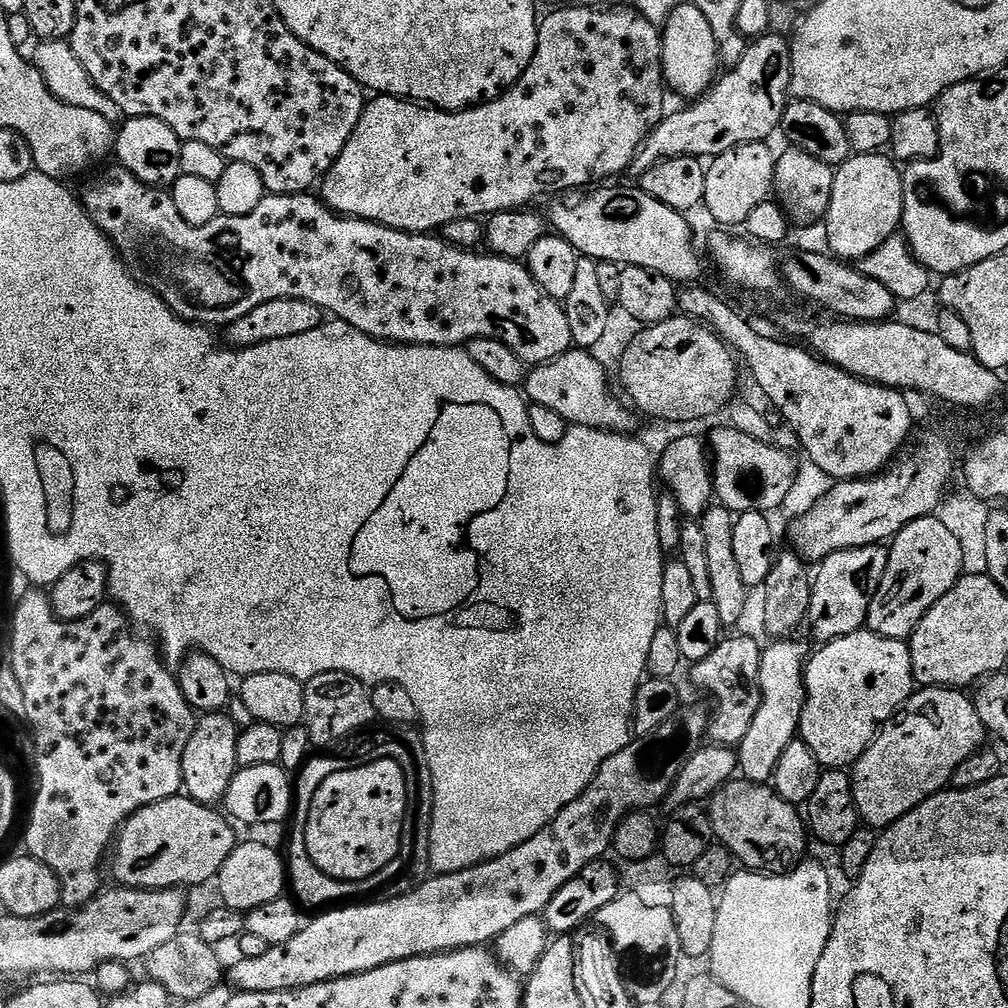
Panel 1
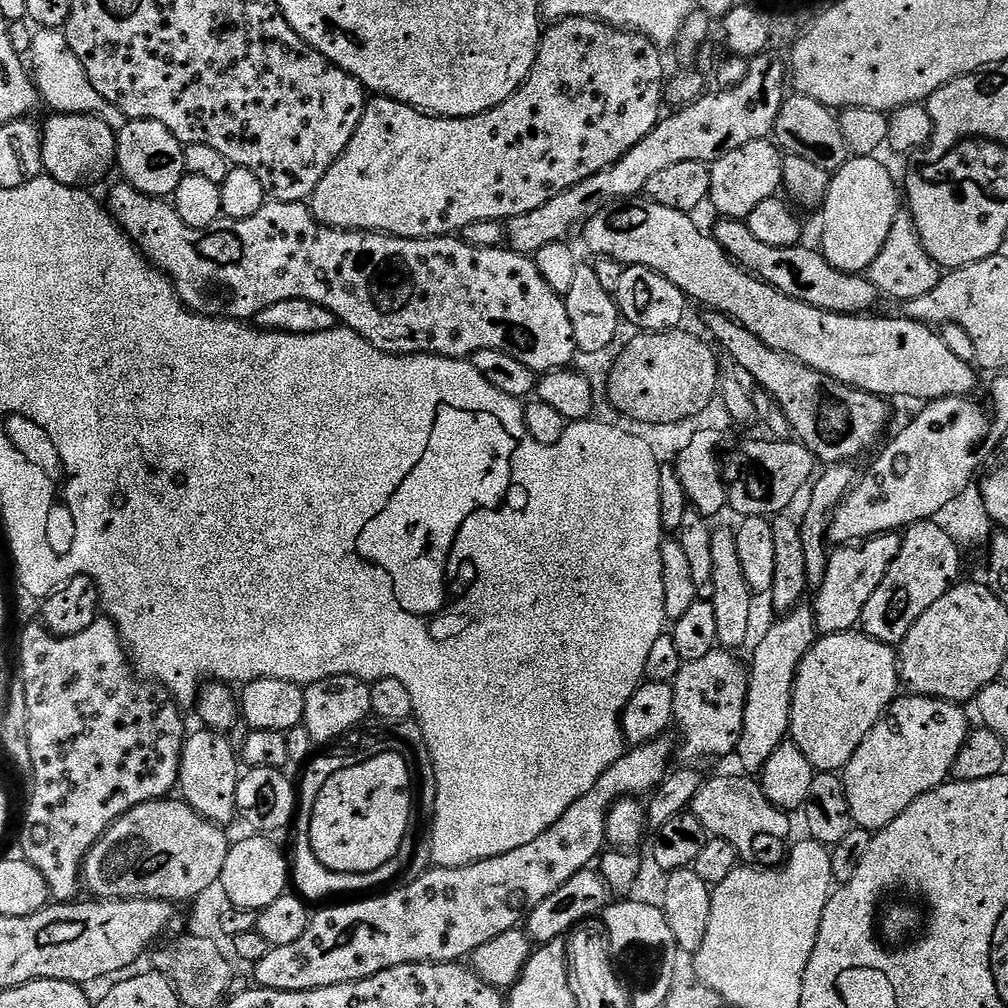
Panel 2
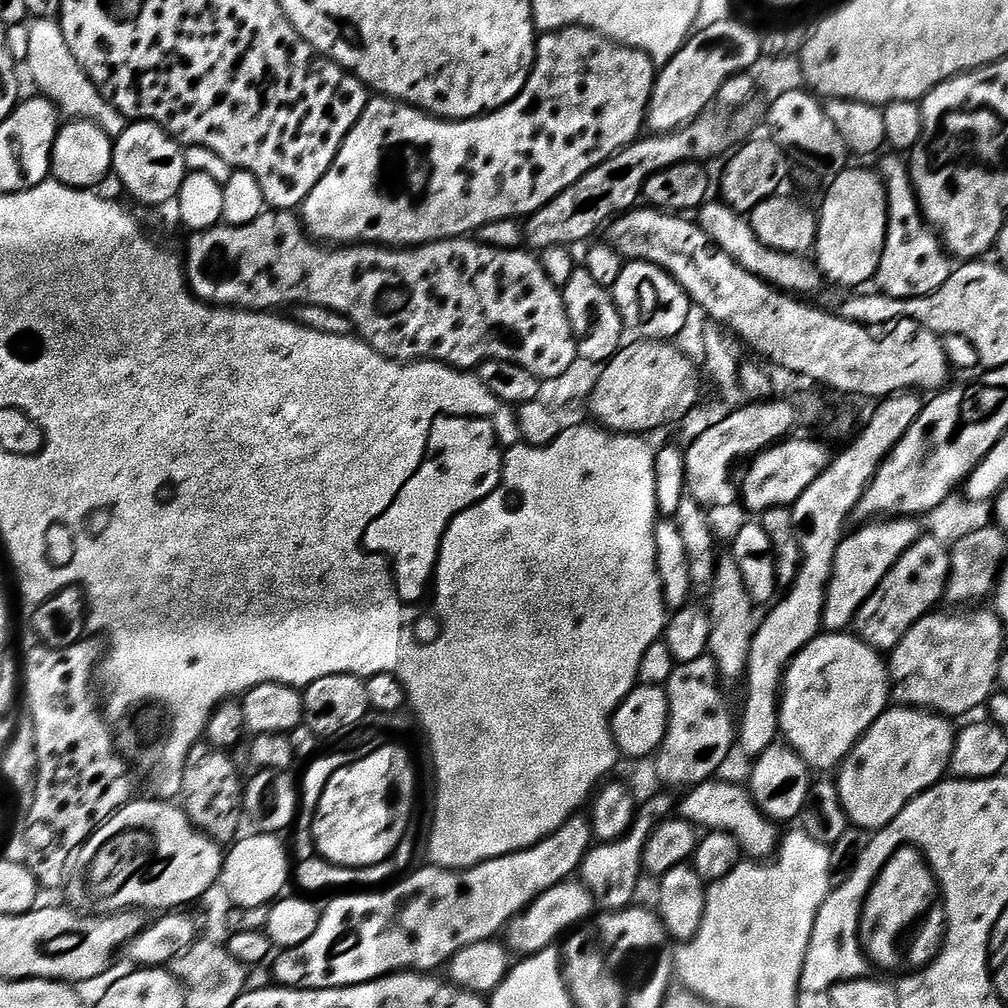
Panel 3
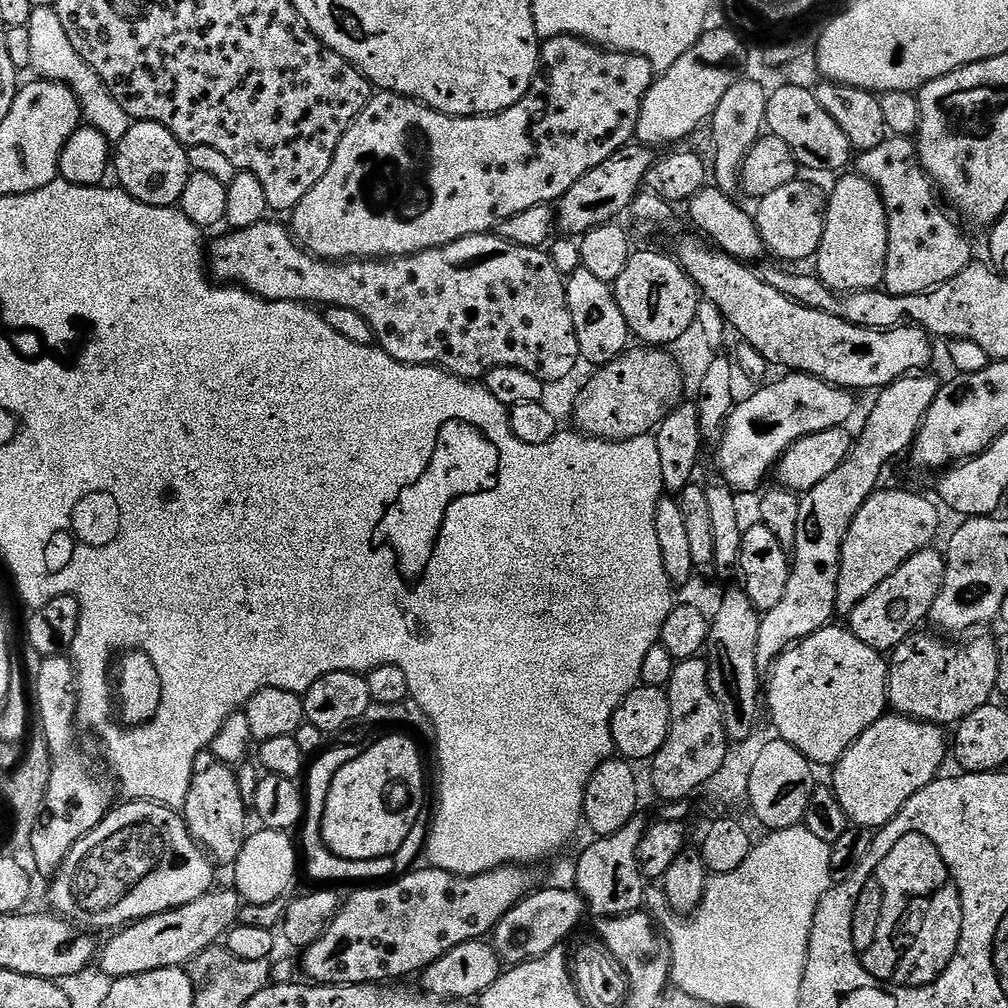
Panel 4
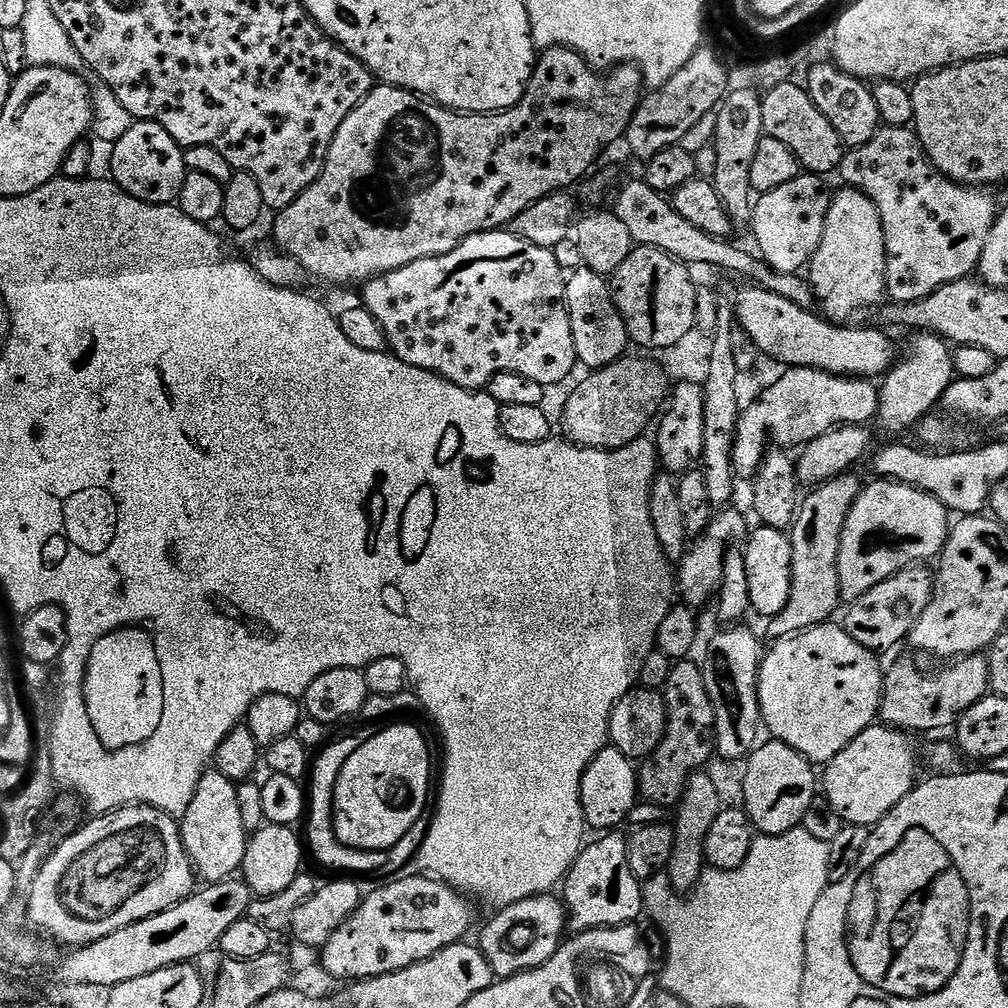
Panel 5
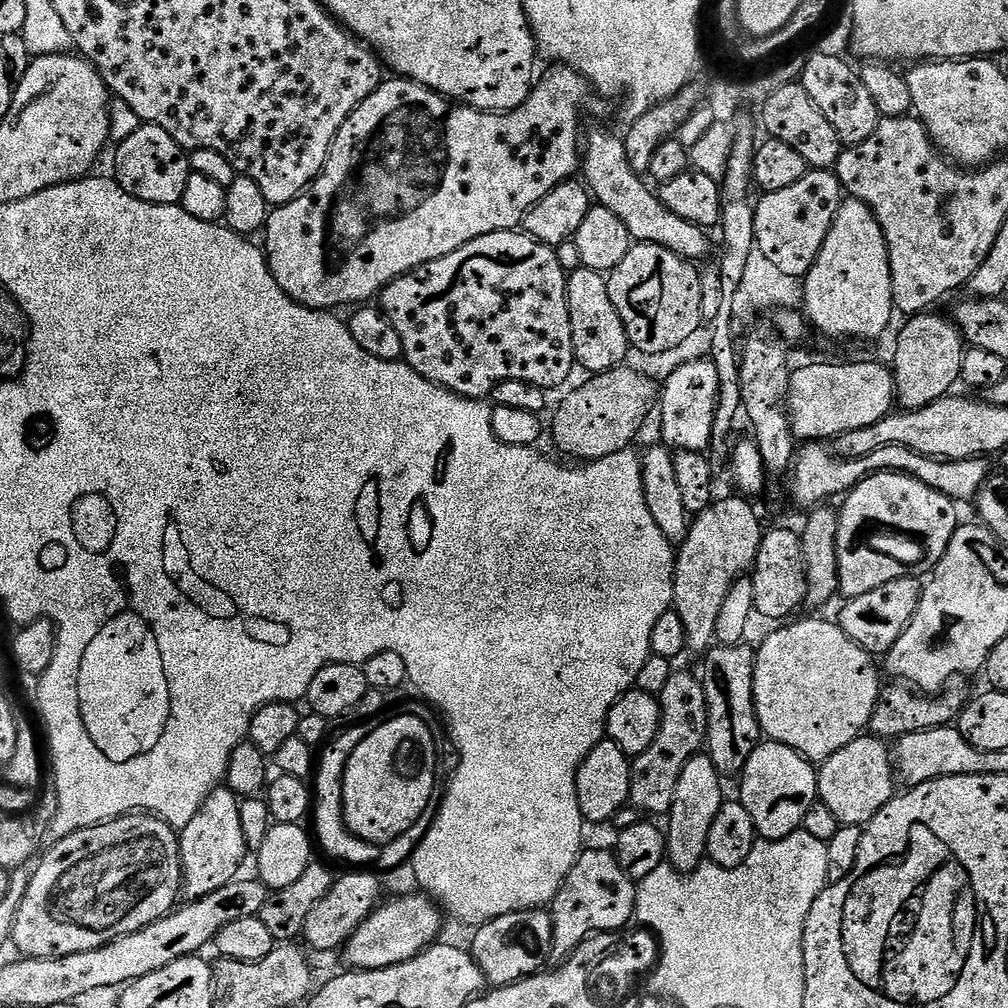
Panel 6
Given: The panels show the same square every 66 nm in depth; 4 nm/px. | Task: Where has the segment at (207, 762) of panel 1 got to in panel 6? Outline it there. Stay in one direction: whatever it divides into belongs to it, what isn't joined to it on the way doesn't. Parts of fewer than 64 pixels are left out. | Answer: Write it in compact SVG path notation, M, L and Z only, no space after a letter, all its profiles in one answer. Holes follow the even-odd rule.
M226 786L215 788L202 802L198 814L190 818L190 822L179 829L180 841L180 875L182 877L182 892L189 901L201 900L204 896L214 894L214 890L222 890L231 880L241 875L240 867L244 864L244 855L250 852L246 838L242 834L242 821L238 819L241 797L236 796Z

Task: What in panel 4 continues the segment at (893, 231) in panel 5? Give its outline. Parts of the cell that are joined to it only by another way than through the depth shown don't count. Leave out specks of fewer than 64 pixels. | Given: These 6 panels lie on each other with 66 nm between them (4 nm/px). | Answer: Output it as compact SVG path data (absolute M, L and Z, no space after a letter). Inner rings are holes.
M889 135L881 144L874 146L874 150L859 153L854 168L859 175L865 176L871 184L876 185L886 210L888 249L886 250L883 291L892 296L913 296L930 292L950 282L950 278L962 274L962 270L973 263L972 244L968 241L967 234L956 225L957 217L946 207L945 201L938 195L936 185L926 174L920 161L920 149L915 139Z

